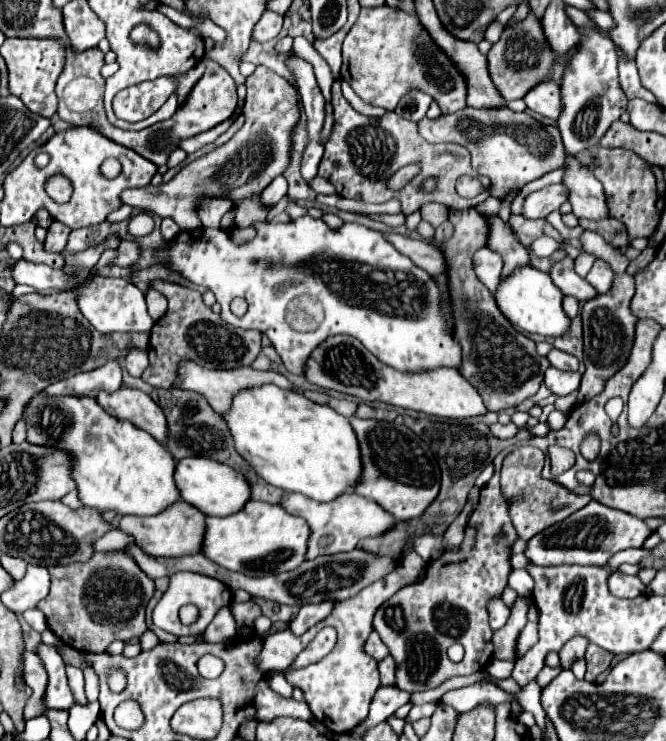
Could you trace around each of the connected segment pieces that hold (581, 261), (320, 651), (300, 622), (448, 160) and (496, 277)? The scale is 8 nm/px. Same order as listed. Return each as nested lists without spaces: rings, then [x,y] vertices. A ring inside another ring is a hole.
[[[582,252],[582,254],[576,258],[576,274],[582,276],[582,278],[586,278],[586,274],[588,274],[590,268],[592,268],[592,256],[586,254],[586,252]]]
[[[324,626],[314,640],[302,650],[302,654],[294,660],[294,668],[304,668],[308,664],[312,664],[314,660],[324,658],[336,644],[336,630],[332,626]]]
[[[320,602],[320,604],[308,604],[302,606],[296,618],[290,622],[290,632],[296,636],[302,636],[308,628],[312,628],[316,622],[326,618],[332,612],[334,602]]]
[[[336,80],[332,86],[332,108],[334,108],[334,128],[332,134],[326,142],[326,152],[320,162],[318,174],[326,178],[340,196],[352,198],[352,200],[362,200],[362,202],[374,202],[382,204],[388,202],[390,198],[398,198],[402,204],[402,212],[408,216],[414,210],[418,210],[424,202],[440,202],[448,208],[474,208],[476,204],[484,202],[490,196],[490,186],[492,182],[488,178],[482,178],[472,170],[470,166],[470,154],[464,146],[460,144],[430,144],[418,134],[416,122],[410,122],[406,118],[400,118],[396,112],[386,112],[382,118],[368,118],[358,114],[342,96],[340,92],[340,82]],[[422,162],[422,172],[408,184],[402,192],[390,192],[386,190],[386,178],[392,176],[398,168]],[[462,174],[472,174],[480,178],[484,192],[478,194],[472,200],[466,200],[458,196],[454,184],[458,176]],[[428,178],[436,178],[438,188],[432,192],[424,192],[422,184]]]
[[[478,248],[476,250],[476,254],[474,254],[474,270],[476,270],[478,280],[490,292],[494,292],[498,282],[500,282],[500,268],[502,268],[500,254],[496,254],[496,252],[488,250],[488,248]]]

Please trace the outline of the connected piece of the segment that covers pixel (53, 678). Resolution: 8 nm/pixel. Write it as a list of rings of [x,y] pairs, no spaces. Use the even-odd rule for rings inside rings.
[[[38,644],[36,654],[44,662],[44,670],[48,674],[48,688],[44,694],[46,708],[68,710],[74,705],[74,696],[68,686],[66,670],[60,654],[56,652],[54,646],[46,646],[46,644]]]

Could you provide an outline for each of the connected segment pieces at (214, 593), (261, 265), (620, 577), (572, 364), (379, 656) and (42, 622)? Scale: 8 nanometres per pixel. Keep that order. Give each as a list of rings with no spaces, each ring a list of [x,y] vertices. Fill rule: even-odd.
[[[176,572],[174,576],[170,576],[170,586],[168,590],[164,592],[164,596],[160,598],[160,602],[156,604],[154,608],[154,626],[170,632],[170,634],[176,634],[176,636],[188,636],[188,634],[202,634],[206,630],[206,626],[212,622],[212,618],[216,616],[216,612],[222,608],[222,606],[228,606],[232,600],[232,592],[222,584],[218,582],[216,578],[210,578],[210,576],[202,576],[202,574],[194,574],[194,572]],[[186,604],[194,604],[200,608],[200,618],[196,624],[192,626],[184,626],[178,618],[178,610]]]
[[[308,214],[290,222],[256,222],[252,226],[256,228],[254,240],[242,244],[234,242],[230,232],[222,228],[182,230],[176,238],[164,242],[164,246],[158,246],[156,256],[170,272],[180,274],[190,284],[212,290],[220,302],[220,316],[228,326],[244,330],[254,328],[266,334],[282,356],[284,366],[294,374],[304,372],[308,354],[330,334],[358,338],[376,358],[380,358],[380,362],[402,372],[460,366],[460,346],[444,324],[438,286],[428,272],[408,262],[390,242],[384,242],[382,232],[370,230],[358,222],[344,222],[342,228],[332,230],[324,220],[316,220]],[[234,298],[244,298],[248,302],[248,310],[242,318],[236,318],[230,312],[230,302]]]
[[[622,572],[610,576],[608,588],[616,598],[638,598],[646,594],[646,584],[638,576],[628,576]]]
[[[556,348],[550,350],[548,354],[548,362],[558,368],[558,370],[578,370],[578,358],[566,354],[566,352],[560,352]]]
[[[372,632],[370,634],[370,638],[368,638],[368,642],[364,644],[364,650],[376,660],[376,662],[380,662],[380,660],[384,660],[390,652],[388,652],[388,648],[384,646],[384,642],[378,638],[378,634],[376,632]]]
[[[38,608],[26,610],[26,614],[22,614],[22,616],[24,616],[24,620],[26,620],[36,632],[42,632],[42,630],[48,628],[48,626],[46,626],[46,618],[44,618],[44,614],[42,614]]]

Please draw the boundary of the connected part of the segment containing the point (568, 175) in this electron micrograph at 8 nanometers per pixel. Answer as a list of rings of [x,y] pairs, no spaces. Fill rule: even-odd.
[[[566,154],[564,162],[564,178],[562,184],[568,188],[568,202],[572,204],[572,212],[578,218],[600,220],[608,216],[608,208],[604,202],[604,190],[594,174],[586,168],[586,164],[570,154]]]

